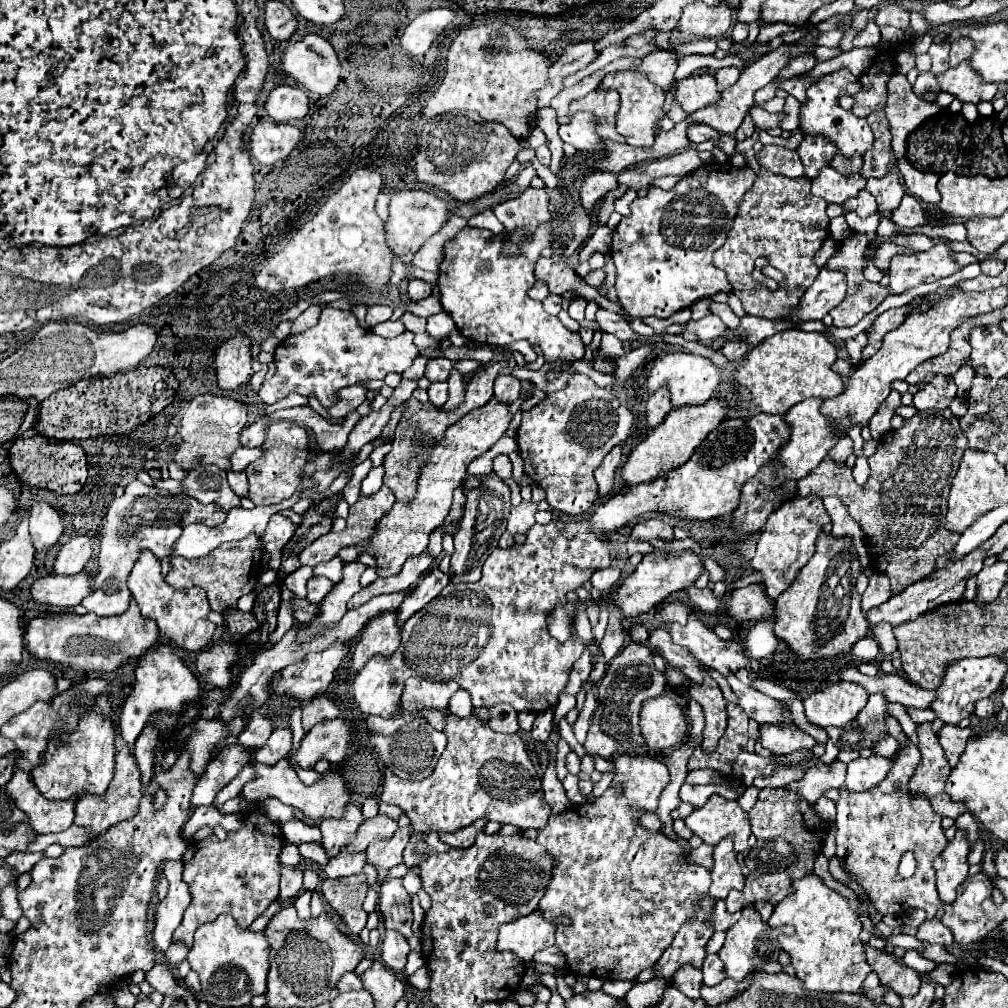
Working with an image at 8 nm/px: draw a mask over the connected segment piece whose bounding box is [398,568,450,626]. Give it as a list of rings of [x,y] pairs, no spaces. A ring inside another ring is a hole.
[[[432,568],[420,582],[416,588],[412,588],[408,592],[408,596],[404,598],[404,602],[400,604],[400,614],[398,614],[398,626],[402,626],[414,612],[418,612],[420,608],[424,608],[424,604],[428,604],[432,598],[440,596],[442,588],[450,584],[450,576],[444,574],[440,568]]]

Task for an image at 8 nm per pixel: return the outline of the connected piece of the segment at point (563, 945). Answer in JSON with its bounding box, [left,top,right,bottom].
[536,756,712,982]

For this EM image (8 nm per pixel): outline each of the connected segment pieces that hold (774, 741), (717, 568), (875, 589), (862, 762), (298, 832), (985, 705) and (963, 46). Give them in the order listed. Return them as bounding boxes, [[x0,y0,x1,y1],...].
[[760,720,816,754],[703,557,725,583],[862,572,892,612],[844,756,890,792],[281,819,322,846],[974,698,994,718],[950,38,974,66]]

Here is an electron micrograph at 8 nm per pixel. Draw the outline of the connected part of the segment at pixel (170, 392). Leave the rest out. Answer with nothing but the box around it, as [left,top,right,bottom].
[32,368,178,440]

